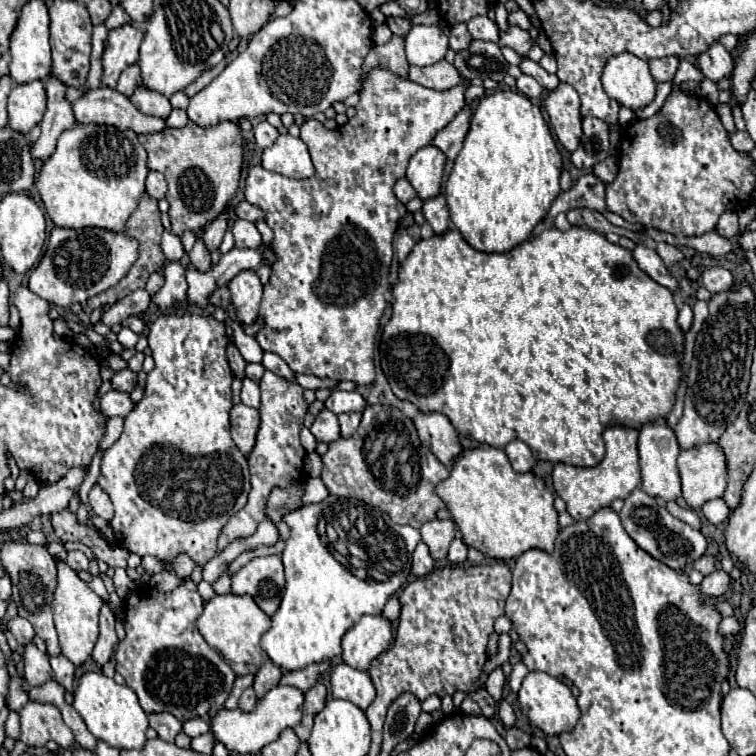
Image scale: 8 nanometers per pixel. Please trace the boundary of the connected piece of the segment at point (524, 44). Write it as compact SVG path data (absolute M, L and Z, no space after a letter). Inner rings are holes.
M510 27L506 33L500 33L500 47L512 47L518 55L526 55L532 47L532 37L520 27Z

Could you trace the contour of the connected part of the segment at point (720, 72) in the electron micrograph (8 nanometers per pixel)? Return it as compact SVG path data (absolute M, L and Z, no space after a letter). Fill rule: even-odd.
M712 43L708 47L708 51L704 51L702 55L698 55L698 67L700 71L710 79L710 81L722 81L724 77L728 77L734 69L732 65L732 57L730 53L724 49L722 43Z

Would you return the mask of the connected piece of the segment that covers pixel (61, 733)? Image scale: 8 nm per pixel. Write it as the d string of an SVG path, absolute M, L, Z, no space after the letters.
M28 701L20 709L20 741L38 749L44 747L50 739L56 741L62 749L74 745L74 735L64 725L56 705Z

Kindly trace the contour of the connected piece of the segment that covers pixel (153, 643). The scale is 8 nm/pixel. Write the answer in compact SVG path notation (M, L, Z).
M190 579L170 593L142 587L126 599L126 637L114 651L116 671L138 695L146 713L166 711L180 721L200 717L208 723L214 717L214 711L224 707L236 673L198 633L196 619L200 617L202 607L204 601L196 591L196 583Z

